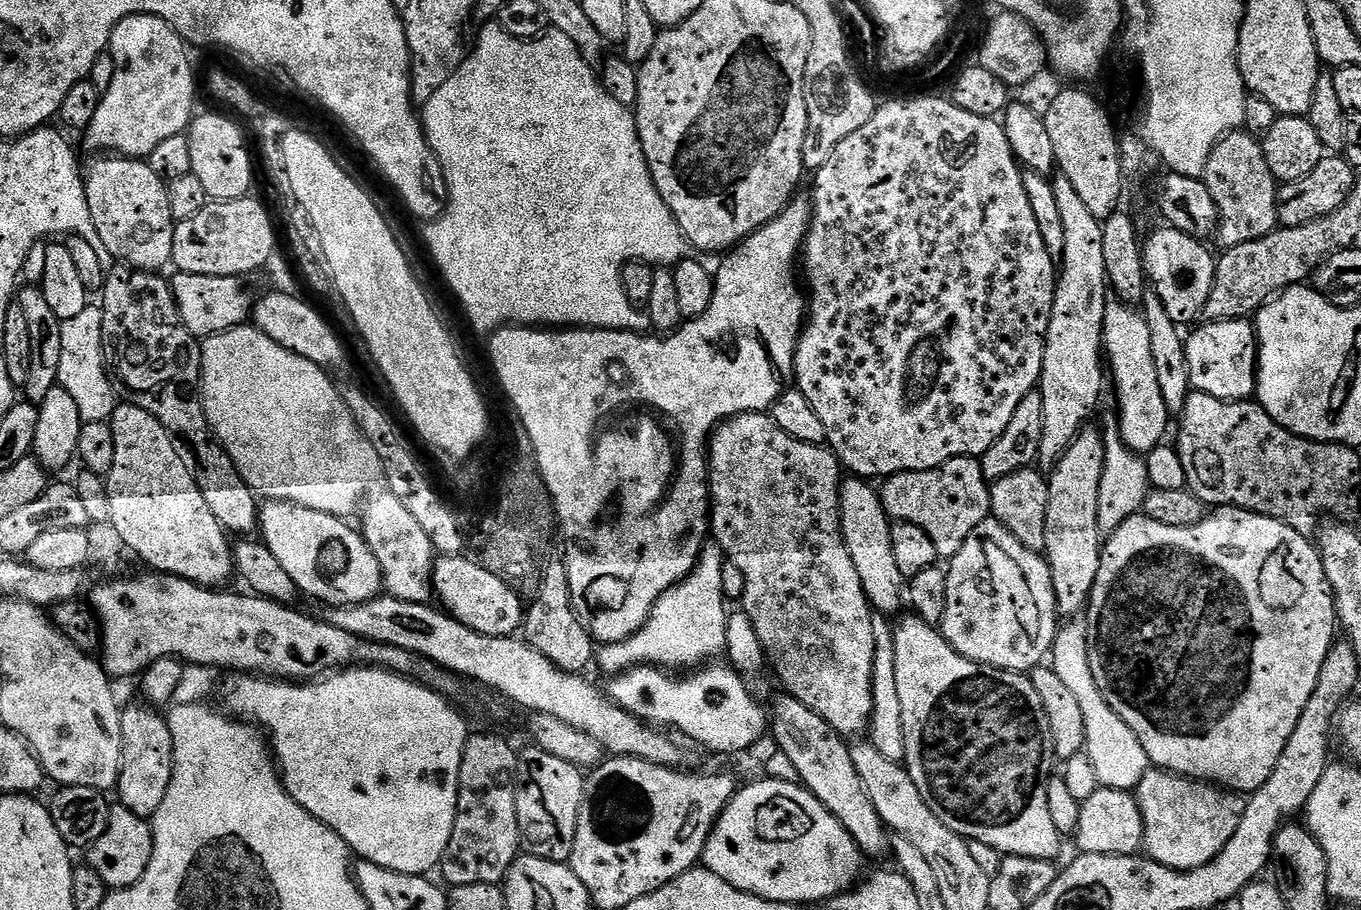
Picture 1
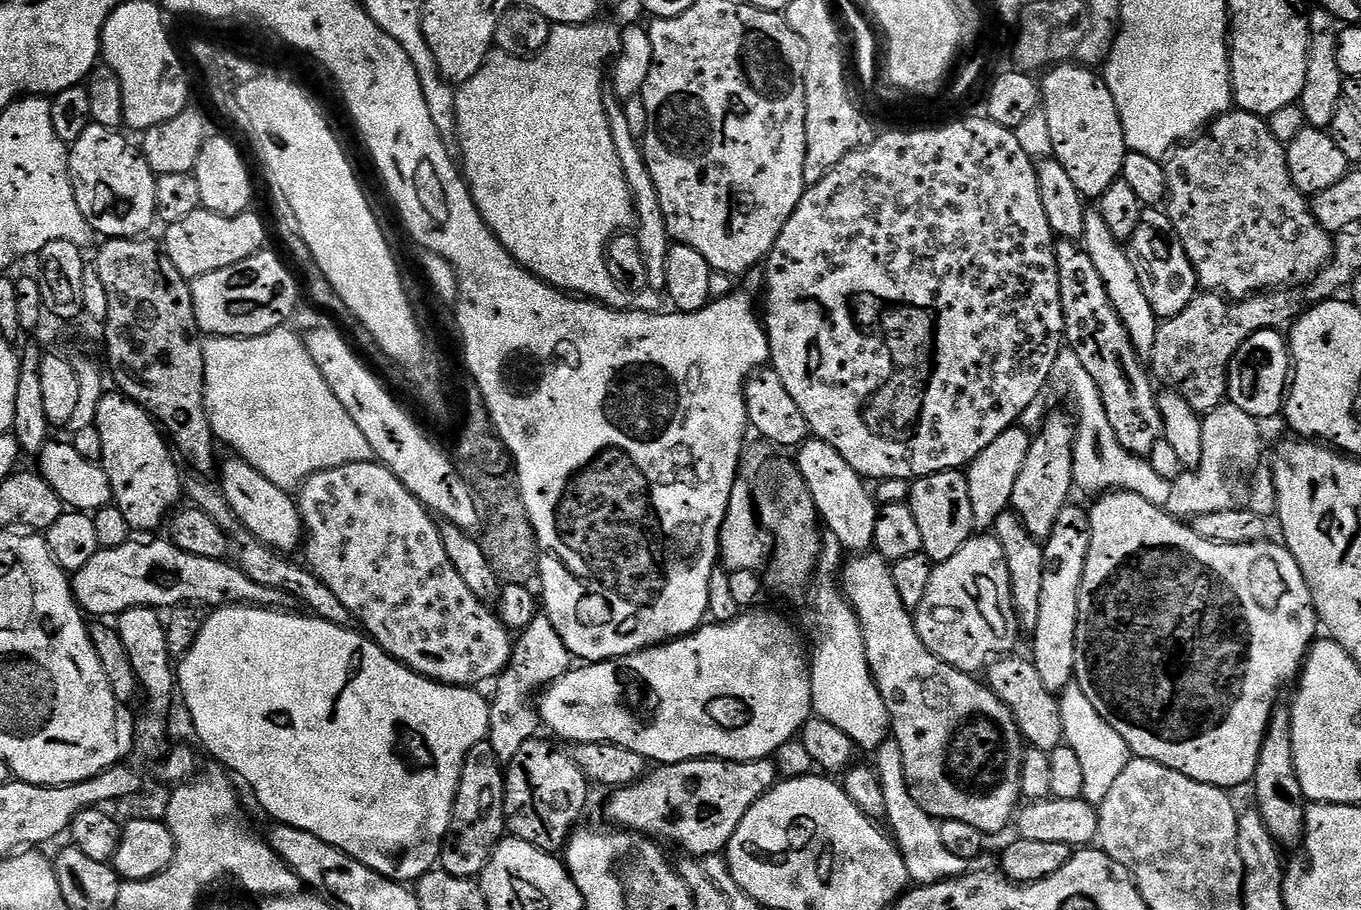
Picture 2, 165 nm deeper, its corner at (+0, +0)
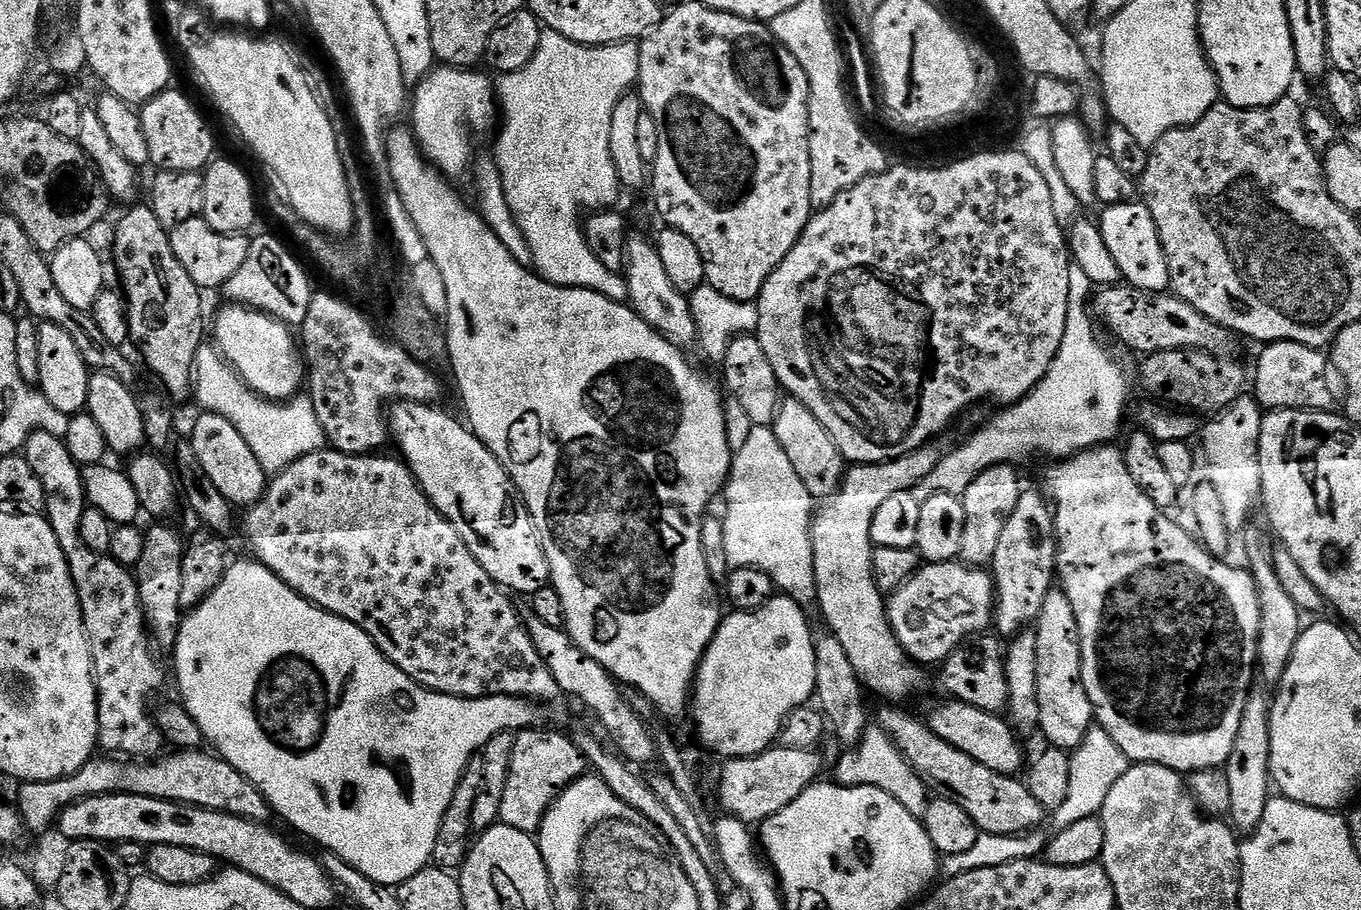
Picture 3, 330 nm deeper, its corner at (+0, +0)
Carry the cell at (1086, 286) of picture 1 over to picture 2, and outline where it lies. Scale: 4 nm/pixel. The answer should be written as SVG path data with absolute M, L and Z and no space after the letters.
M1068 412L1047 413L1044 423L1032 436L1030 454L1026 454L1026 462L1018 473L1018 483L1014 485L1011 511L1019 516L1032 537L1041 542L1047 540L1050 530L1054 530L1058 514L1062 514L1062 510L1069 507L1068 495L1074 492L1072 479L1077 421L1073 413Z

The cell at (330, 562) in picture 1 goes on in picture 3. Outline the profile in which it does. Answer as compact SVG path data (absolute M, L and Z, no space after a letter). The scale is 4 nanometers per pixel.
M201 411L199 415L192 424L190 443L198 462L202 462L206 478L210 478L214 486L218 486L222 498L226 498L233 506L257 504L268 489L269 473L264 472L262 466L258 466L258 458L254 458L250 446L246 446L242 434L238 434L238 430L234 430L234 426L226 422L226 418L205 411Z

